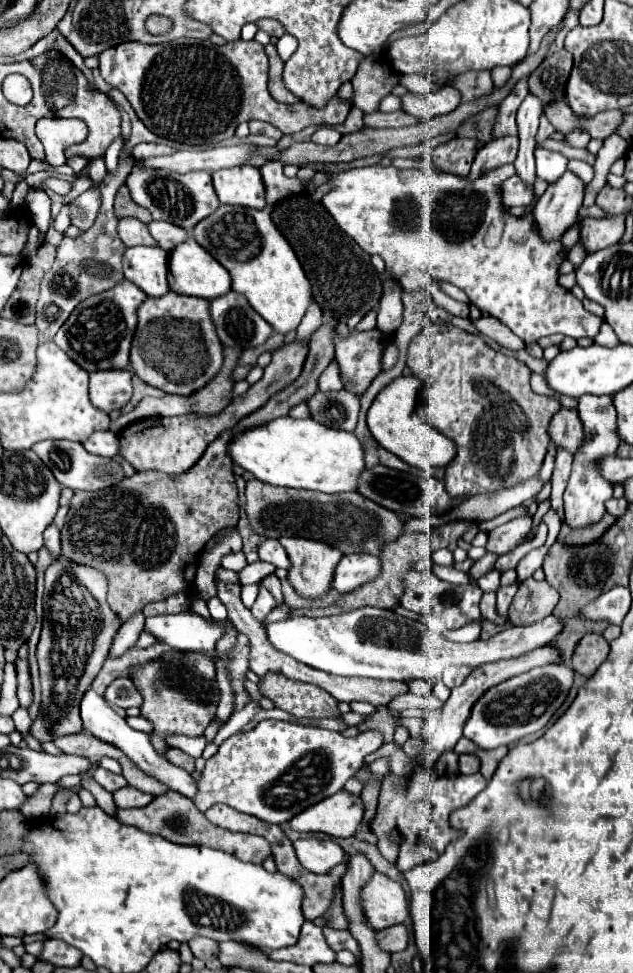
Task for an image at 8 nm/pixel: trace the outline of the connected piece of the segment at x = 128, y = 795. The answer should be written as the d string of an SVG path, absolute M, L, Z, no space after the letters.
M131 785L123 787L123 789L117 789L113 793L113 799L115 799L115 805L121 807L121 809L129 809L129 807L145 807L147 803L153 801L153 795L149 793L143 793L139 789L133 789Z

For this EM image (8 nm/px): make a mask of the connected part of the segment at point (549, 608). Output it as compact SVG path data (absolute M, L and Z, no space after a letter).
M533 577L525 579L519 585L519 591L509 609L511 625L533 625L553 613L559 595L553 587L543 587L543 585L547 583L539 583Z

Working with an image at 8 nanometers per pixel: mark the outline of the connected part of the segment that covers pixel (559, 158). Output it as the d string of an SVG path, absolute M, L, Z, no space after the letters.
M535 147L535 163L537 163L537 177L545 179L547 183L559 179L567 167L567 159L561 153L543 147Z

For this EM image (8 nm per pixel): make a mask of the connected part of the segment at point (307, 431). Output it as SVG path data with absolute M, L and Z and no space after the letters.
M289 415L233 435L233 441L229 441L229 457L263 483L323 493L355 491L357 477L365 467L361 443L353 433Z

